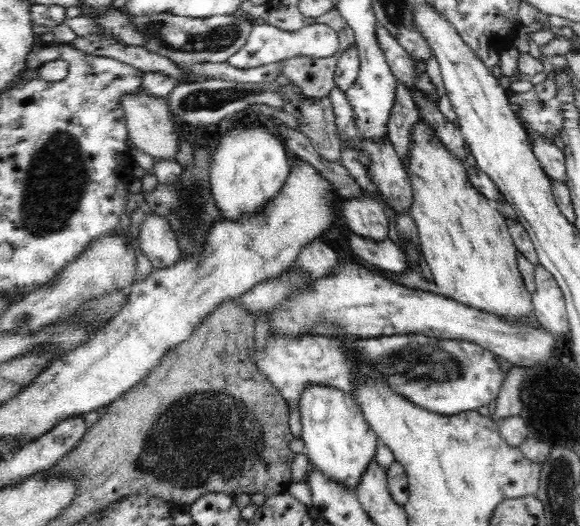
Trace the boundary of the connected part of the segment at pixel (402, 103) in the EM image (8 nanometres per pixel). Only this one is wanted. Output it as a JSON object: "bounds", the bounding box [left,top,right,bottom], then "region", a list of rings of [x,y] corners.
{"bounds":[386,81,420,158],"region":[[[402,81],[396,82],[391,115],[386,125],[386,134],[393,142],[400,158],[404,158],[408,152],[408,135],[411,127],[420,120],[420,111],[407,86]]]}

